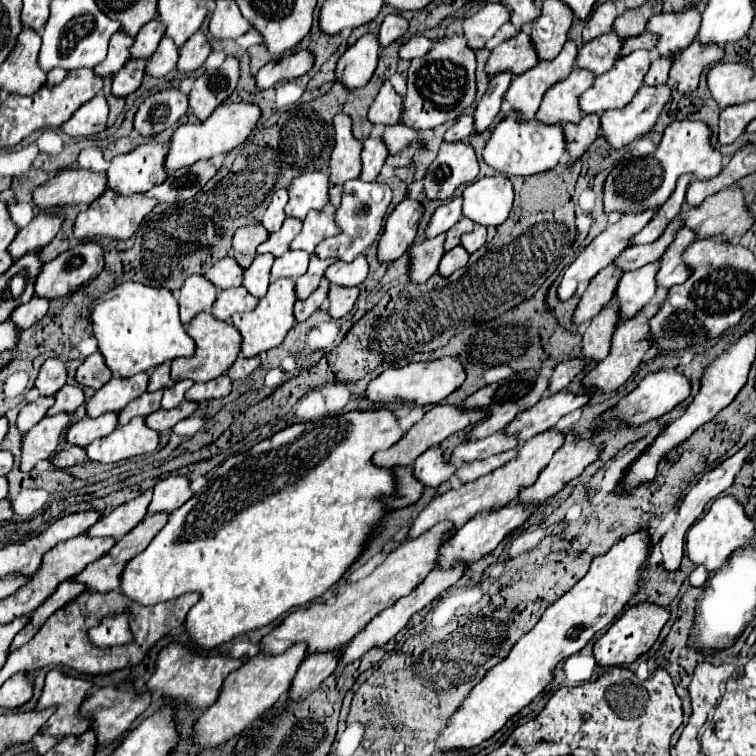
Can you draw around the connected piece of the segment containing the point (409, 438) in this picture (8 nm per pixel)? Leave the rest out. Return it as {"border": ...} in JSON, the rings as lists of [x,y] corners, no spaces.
{"border":[[[434,405],[402,439],[398,445],[392,445],[386,451],[378,451],[374,455],[374,465],[378,467],[398,467],[398,465],[412,465],[416,461],[418,455],[422,455],[426,449],[440,445],[446,437],[450,437],[456,431],[466,429],[468,425],[476,425],[486,417],[486,411],[482,409],[464,409],[464,407],[456,407],[456,405]]]}

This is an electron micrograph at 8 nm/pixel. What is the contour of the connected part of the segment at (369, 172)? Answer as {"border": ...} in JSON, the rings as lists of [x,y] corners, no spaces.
{"border":[[[366,139],[362,149],[362,181],[376,181],[384,161],[388,157],[388,149],[382,143],[382,139]]]}

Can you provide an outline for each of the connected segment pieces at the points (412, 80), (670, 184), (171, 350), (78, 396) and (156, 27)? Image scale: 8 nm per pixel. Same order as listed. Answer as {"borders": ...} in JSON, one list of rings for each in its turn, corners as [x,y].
{"borders":[[[[446,35],[434,41],[434,47],[418,59],[410,61],[402,121],[406,127],[416,131],[426,131],[438,127],[446,121],[458,119],[464,109],[474,101],[476,95],[476,59],[466,39],[460,35]]],[[[674,121],[666,127],[658,149],[648,157],[620,161],[604,183],[604,211],[624,209],[640,213],[658,209],[674,193],[676,181],[684,173],[694,173],[698,179],[712,179],[722,171],[722,155],[710,143],[712,129],[704,121]]],[[[120,283],[104,297],[96,299],[90,309],[92,335],[98,341],[98,351],[104,357],[106,367],[122,379],[142,371],[194,353],[194,341],[180,323],[178,301],[164,287],[148,287],[142,283]]],[[[64,385],[60,391],[54,395],[56,403],[46,411],[46,415],[56,415],[56,413],[74,413],[82,403],[84,403],[84,393],[78,385]]],[[[158,17],[152,19],[152,21],[148,21],[148,23],[140,29],[140,33],[136,35],[136,43],[134,43],[134,47],[130,49],[132,57],[134,57],[134,59],[148,59],[148,57],[152,57],[152,53],[156,51],[160,39],[164,37],[164,31],[166,31],[166,29],[162,27],[162,21],[160,21]]]]}

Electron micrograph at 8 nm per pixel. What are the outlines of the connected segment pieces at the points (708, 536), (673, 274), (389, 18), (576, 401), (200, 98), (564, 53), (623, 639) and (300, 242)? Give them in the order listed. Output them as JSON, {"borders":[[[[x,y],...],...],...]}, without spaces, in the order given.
{"borders":[[[[726,495],[716,499],[710,511],[698,523],[692,525],[692,529],[686,535],[686,553],[696,567],[704,565],[706,571],[712,573],[718,571],[736,549],[746,547],[752,539],[752,533],[754,533],[754,523],[744,515],[744,505],[740,505],[734,497]]],[[[688,227],[680,229],[674,243],[666,249],[664,257],[660,259],[660,271],[656,275],[656,281],[660,287],[670,289],[674,285],[684,283],[690,277],[690,267],[684,265],[682,255],[686,251],[686,247],[696,239],[696,231],[690,231]]],[[[390,13],[384,17],[384,21],[380,25],[378,41],[382,47],[386,47],[392,41],[396,41],[398,37],[402,37],[406,31],[408,31],[408,21],[400,13]]],[[[560,391],[556,395],[544,397],[540,403],[536,403],[534,407],[522,411],[522,415],[518,415],[508,427],[506,433],[508,435],[520,435],[522,441],[532,439],[538,433],[544,433],[548,429],[552,429],[564,415],[584,407],[590,399],[592,399],[592,391],[588,393],[568,393],[568,391]]],[[[226,57],[222,67],[208,69],[206,73],[202,73],[188,93],[192,113],[200,121],[204,121],[222,101],[226,101],[232,95],[232,91],[238,85],[238,77],[240,63],[236,57]]],[[[568,41],[552,61],[542,61],[530,71],[512,77],[512,83],[504,95],[504,101],[510,103],[518,121],[530,121],[536,115],[544,93],[554,83],[570,75],[570,71],[574,69],[576,55],[578,51],[574,41]]],[[[640,603],[628,607],[612,625],[610,629],[594,643],[594,659],[600,667],[614,667],[614,665],[630,665],[640,655],[648,653],[650,647],[656,643],[662,627],[670,619],[670,611],[652,603]]],[[[310,211],[310,215],[302,221],[302,231],[290,243],[290,249],[302,249],[306,253],[314,253],[314,247],[326,239],[338,235],[338,227],[334,225],[334,215],[326,211]]]]}

